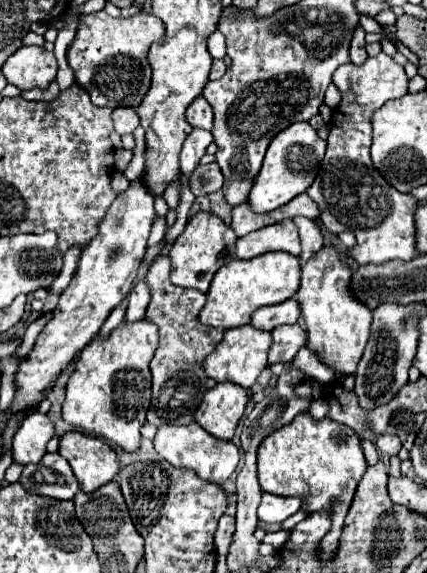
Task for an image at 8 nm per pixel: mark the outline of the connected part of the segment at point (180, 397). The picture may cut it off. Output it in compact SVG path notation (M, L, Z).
M159 253L145 275L145 283L151 289L151 301L145 313L145 321L159 327L159 347L151 359L153 399L147 413L147 423L155 427L161 427L165 423L187 425L193 421L193 413L197 411L207 391L209 377L203 369L203 361L223 339L223 329L199 323L199 311L205 305L205 293L175 287L169 279L169 267L169 257Z

